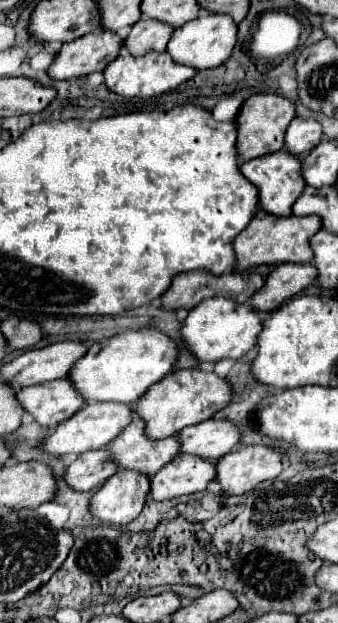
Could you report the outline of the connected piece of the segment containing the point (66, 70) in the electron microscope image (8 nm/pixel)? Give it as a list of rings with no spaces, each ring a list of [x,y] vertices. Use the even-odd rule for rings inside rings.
[[[110,30],[82,36],[62,44],[62,50],[48,72],[54,80],[70,80],[92,72],[102,72],[120,54],[122,46],[124,40]]]

